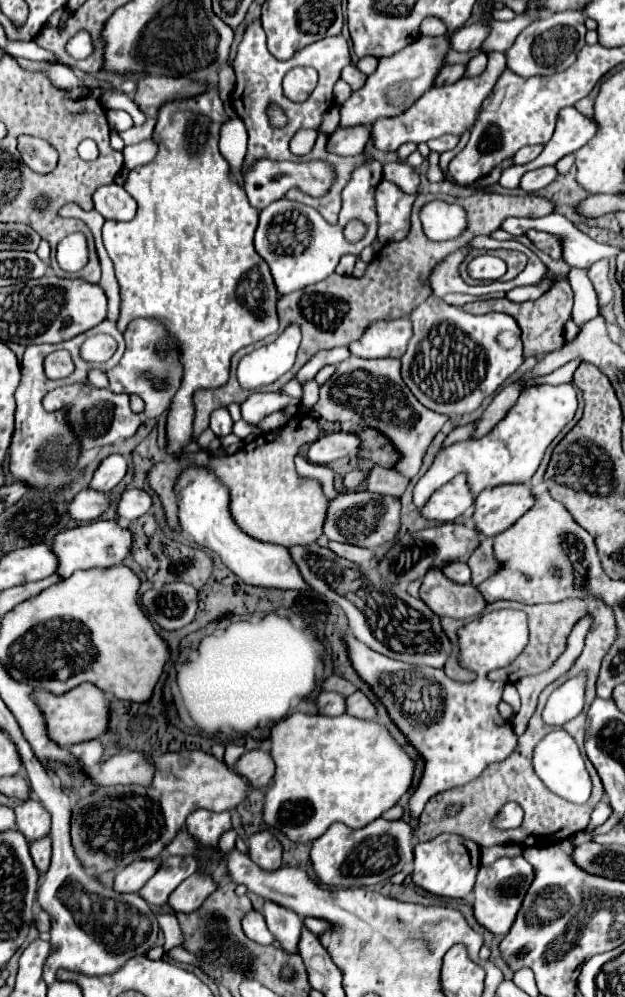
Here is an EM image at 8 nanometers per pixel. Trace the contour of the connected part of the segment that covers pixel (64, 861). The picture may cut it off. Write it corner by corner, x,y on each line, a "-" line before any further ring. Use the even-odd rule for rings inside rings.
19,725
18,732
20,734
10,738
18,746
22,764
30,780
30,788
52,816
52,864
38,888
38,904
44,912
50,914
52,952
44,964
44,980
48,974
56,974
60,968
80,972
86,976
118,972
120,966
126,964
126,960
146,954
156,944
160,932
156,914
150,910
148,902
138,894
120,894
104,886
98,878
90,876
88,870
80,864
70,842
72,800
52,782
52,778
48,778
46,768
34,756

